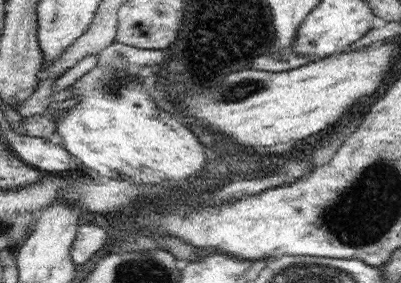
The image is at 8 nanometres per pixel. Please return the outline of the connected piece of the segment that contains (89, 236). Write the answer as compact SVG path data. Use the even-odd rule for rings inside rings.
M94 224L78 226L70 254L74 265L84 265L87 263L95 252L103 248L106 240L105 230L101 226L95 226Z

